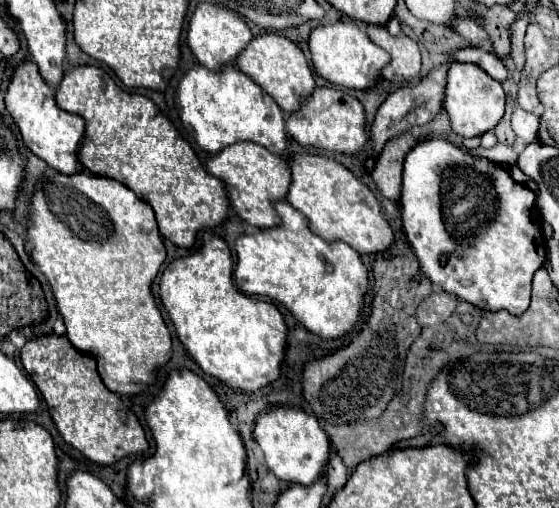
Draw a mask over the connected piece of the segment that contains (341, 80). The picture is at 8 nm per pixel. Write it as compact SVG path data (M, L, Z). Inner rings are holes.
M337 20L333 24L319 24L309 34L309 50L313 58L315 72L327 82L351 90L367 90L379 78L383 66L389 62L389 54L375 46L365 30L355 26L353 20Z

